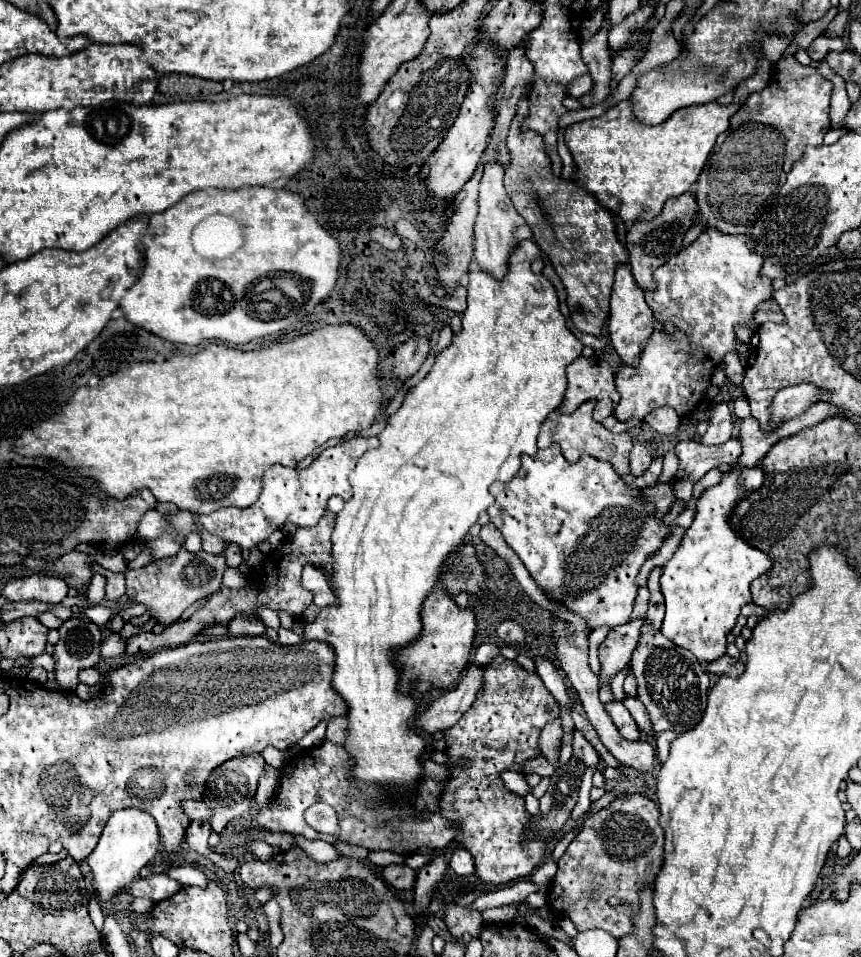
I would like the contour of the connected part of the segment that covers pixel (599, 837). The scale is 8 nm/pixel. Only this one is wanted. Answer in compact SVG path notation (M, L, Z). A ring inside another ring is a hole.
M621 794L607 808L585 818L579 834L569 844L565 854L559 860L559 870L555 874L555 886L549 888L549 910L555 912L557 918L567 916L579 932L601 928L615 938L623 938L625 934L633 934L633 916L639 912L639 892L653 882L663 864L663 828L659 826L659 808L643 794ZM609 896L617 896L627 902L621 906L611 906L607 902Z

